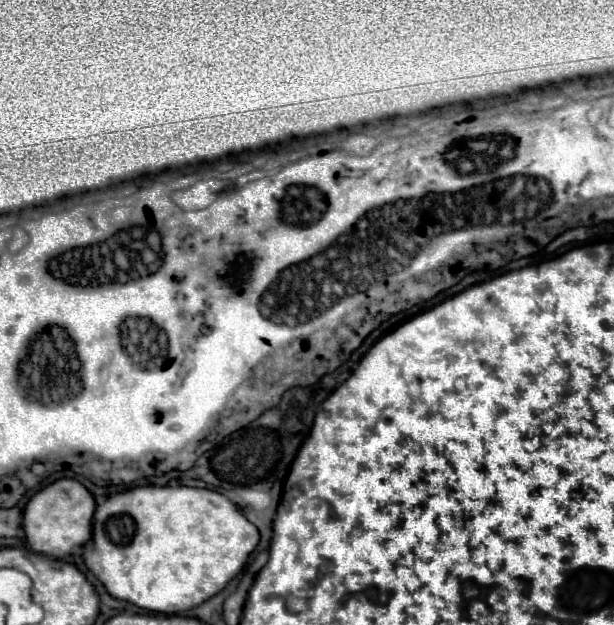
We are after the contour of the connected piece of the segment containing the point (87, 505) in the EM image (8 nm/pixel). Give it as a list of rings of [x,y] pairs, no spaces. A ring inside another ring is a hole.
[[[60,478],[40,492],[36,492],[22,516],[22,530],[26,534],[28,548],[32,552],[50,556],[50,558],[64,558],[72,552],[74,546],[82,546],[90,540],[92,534],[92,514],[94,514],[94,498],[92,494],[74,478]]]

